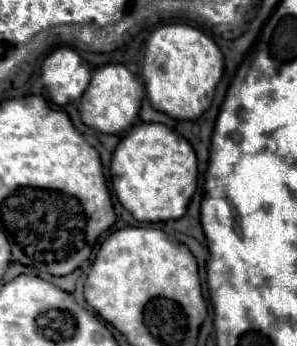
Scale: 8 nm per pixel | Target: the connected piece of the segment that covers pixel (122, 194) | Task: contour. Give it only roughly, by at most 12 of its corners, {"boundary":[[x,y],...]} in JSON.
{"boundary":[[140,123],[112,155],[112,189],[138,221],[180,219],[192,145]]}

